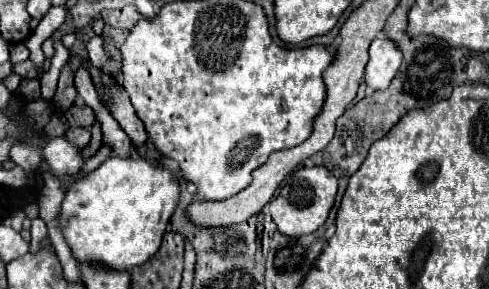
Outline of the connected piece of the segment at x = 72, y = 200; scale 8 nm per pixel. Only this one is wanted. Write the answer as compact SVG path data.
M110 156L64 192L58 224L74 260L112 270L130 270L144 264L160 248L178 192L180 188L166 168L146 162L142 156Z

